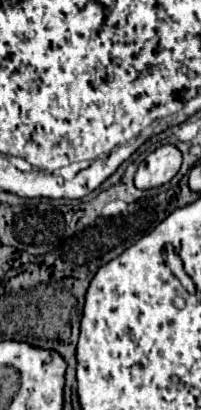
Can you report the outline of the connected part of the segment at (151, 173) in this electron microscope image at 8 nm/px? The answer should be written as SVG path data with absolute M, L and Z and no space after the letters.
M164 144L156 148L152 154L148 154L146 168L136 170L134 184L140 190L158 188L170 182L180 170L180 166L182 166L182 152L172 144Z

